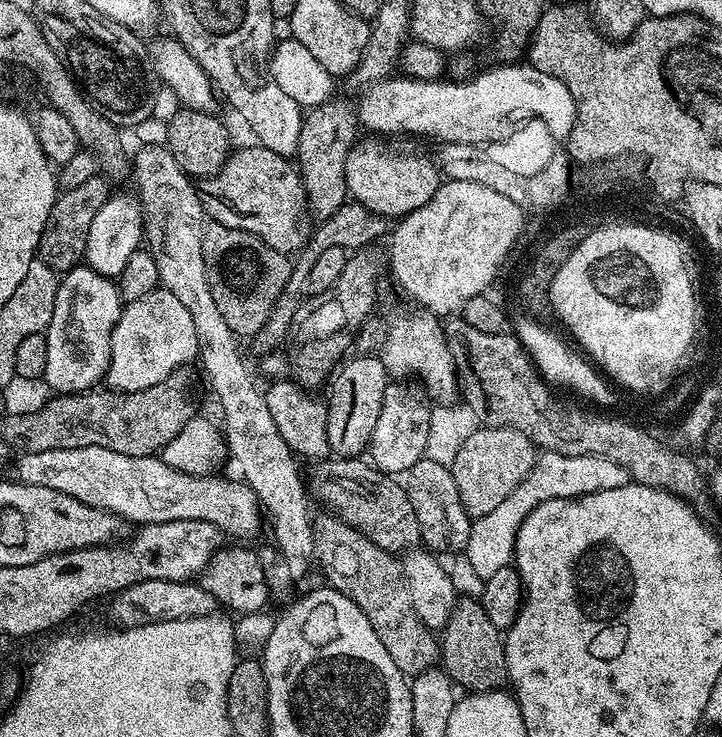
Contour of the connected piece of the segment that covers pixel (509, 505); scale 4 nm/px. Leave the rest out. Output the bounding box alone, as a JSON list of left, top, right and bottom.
[466,451,629,581]

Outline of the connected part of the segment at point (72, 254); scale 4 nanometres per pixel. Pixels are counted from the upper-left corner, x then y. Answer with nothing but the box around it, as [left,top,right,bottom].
[38,174,110,274]

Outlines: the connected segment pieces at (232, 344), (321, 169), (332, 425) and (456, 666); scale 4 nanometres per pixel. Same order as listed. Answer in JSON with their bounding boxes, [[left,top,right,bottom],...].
[[131,144,314,558],[294,98,358,218],[326,355,390,458],[439,599,509,693]]

